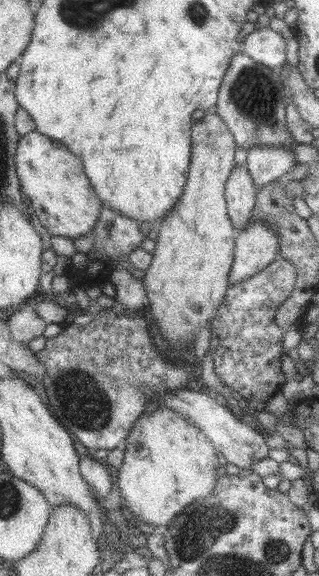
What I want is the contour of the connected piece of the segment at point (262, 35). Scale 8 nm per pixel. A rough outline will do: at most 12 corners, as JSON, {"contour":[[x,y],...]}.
{"contour":[[266,26],[246,35],[240,52],[277,70],[286,41]]}

